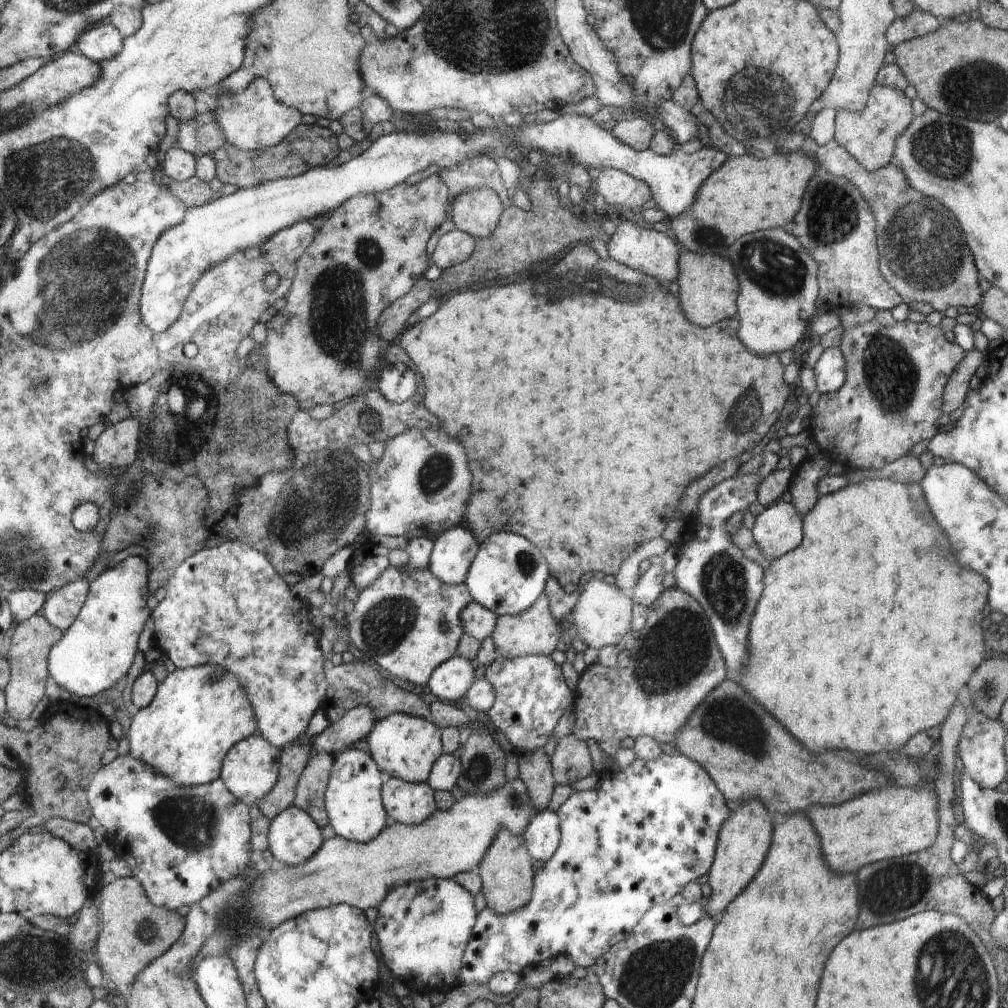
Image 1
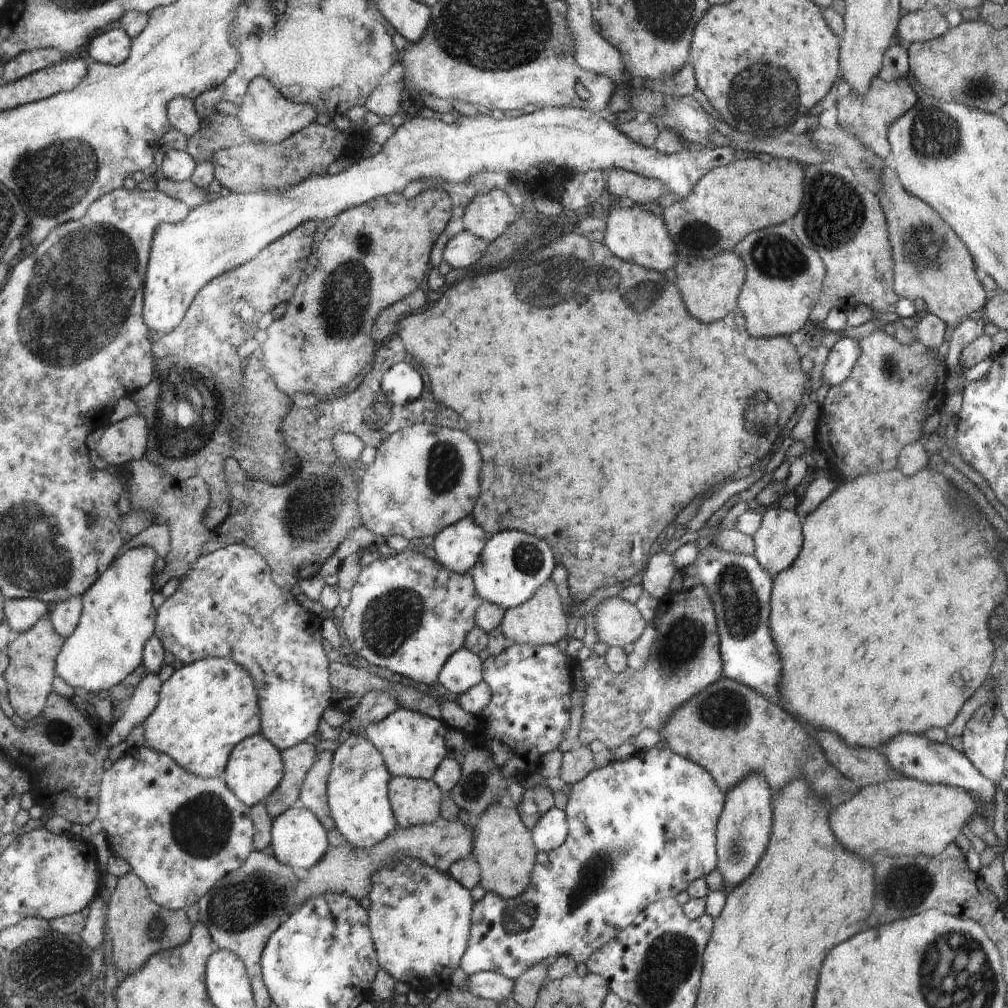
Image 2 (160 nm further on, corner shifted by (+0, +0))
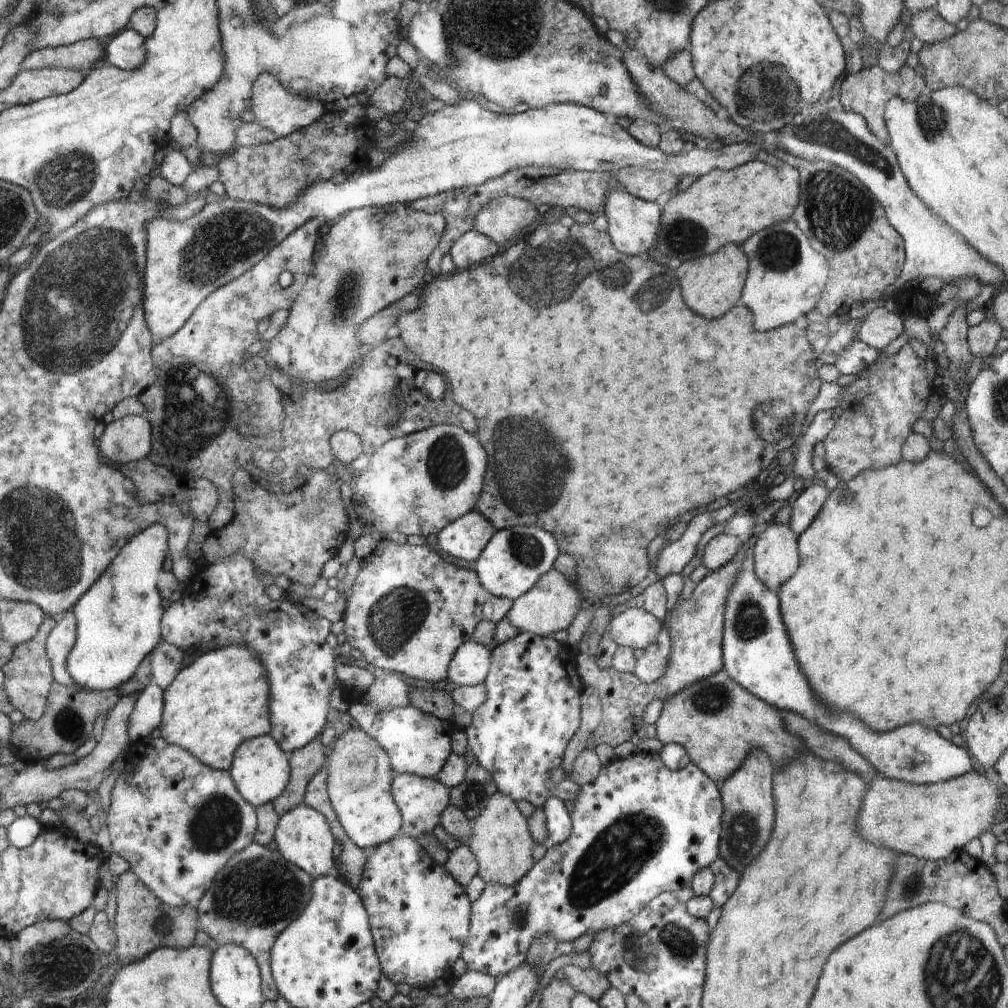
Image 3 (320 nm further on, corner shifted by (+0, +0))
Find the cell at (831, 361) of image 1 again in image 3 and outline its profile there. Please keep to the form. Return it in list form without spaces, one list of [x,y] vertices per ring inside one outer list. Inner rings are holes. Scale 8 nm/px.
[[[856,338],[840,352],[838,360],[834,365],[841,374],[859,374],[872,367],[879,358],[880,352],[875,348],[864,344]]]

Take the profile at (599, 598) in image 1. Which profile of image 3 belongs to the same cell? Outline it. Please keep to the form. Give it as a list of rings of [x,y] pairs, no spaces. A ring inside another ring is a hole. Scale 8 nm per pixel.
[[[628,608],[618,613],[609,622],[608,630],[617,645],[631,649],[646,648],[662,630],[660,620],[643,608]]]

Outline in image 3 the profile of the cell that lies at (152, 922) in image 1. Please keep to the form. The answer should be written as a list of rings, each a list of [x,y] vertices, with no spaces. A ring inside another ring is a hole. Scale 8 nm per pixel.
[[[132,869],[119,876],[116,884],[118,891],[117,909],[114,922],[117,944],[114,958],[128,964],[139,961],[162,947],[173,949],[188,948],[194,944],[194,936],[198,932],[198,915],[192,905],[179,907],[166,906],[147,887]]]

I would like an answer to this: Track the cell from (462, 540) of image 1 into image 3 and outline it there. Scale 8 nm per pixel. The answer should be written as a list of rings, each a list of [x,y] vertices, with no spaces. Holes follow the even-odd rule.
[[[474,510],[451,522],[437,534],[437,548],[460,560],[474,562],[495,532],[495,526]]]

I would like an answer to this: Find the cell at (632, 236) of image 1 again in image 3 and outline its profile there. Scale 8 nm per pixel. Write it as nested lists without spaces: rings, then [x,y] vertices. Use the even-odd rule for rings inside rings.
[[[617,186],[612,191],[608,191],[605,199],[605,215],[608,220],[609,229],[607,233],[611,235],[611,241],[615,247],[627,255],[653,256],[655,253],[660,220],[660,208],[652,201],[633,195],[622,186]]]

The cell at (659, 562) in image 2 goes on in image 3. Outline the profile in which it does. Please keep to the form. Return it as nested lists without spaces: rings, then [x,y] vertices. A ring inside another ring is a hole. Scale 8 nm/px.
[[[731,503],[690,519],[682,536],[664,547],[655,559],[654,570],[657,578],[662,580],[667,574],[682,572],[684,566],[696,556],[698,548],[702,546],[705,532],[714,525],[726,523],[736,512],[737,506]]]

